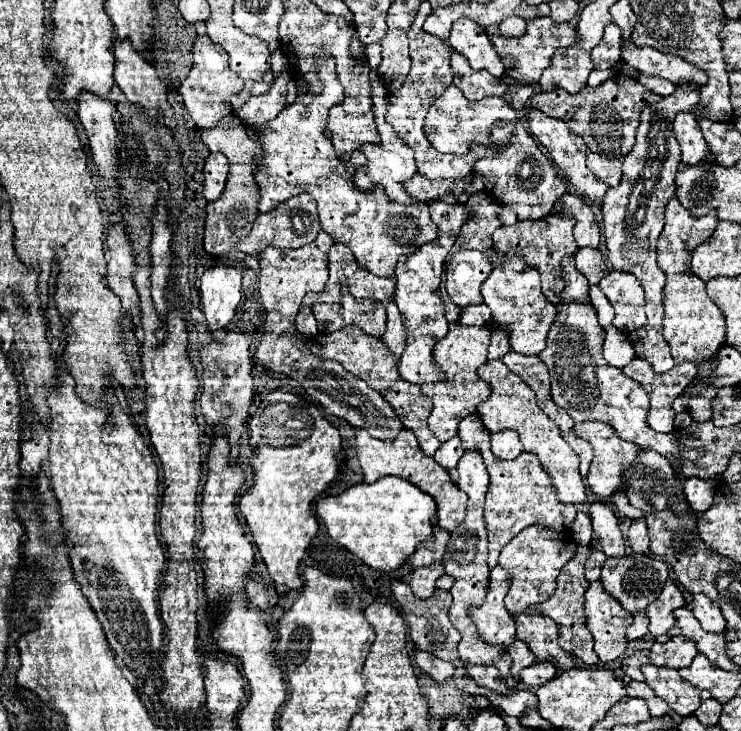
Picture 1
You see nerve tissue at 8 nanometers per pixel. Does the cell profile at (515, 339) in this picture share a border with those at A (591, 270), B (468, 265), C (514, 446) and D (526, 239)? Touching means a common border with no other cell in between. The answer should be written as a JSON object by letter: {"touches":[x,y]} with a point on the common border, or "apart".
{"A":"apart","B":{"touches":[487,276]},"C":"apart","D":{"touches":[528,266]}}

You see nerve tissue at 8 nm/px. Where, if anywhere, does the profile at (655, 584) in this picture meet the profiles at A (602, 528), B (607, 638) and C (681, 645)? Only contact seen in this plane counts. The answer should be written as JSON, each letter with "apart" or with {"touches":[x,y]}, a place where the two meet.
{"A":{"touches":[619,556]},"B":{"touches":[615,598]},"C":"apart"}

